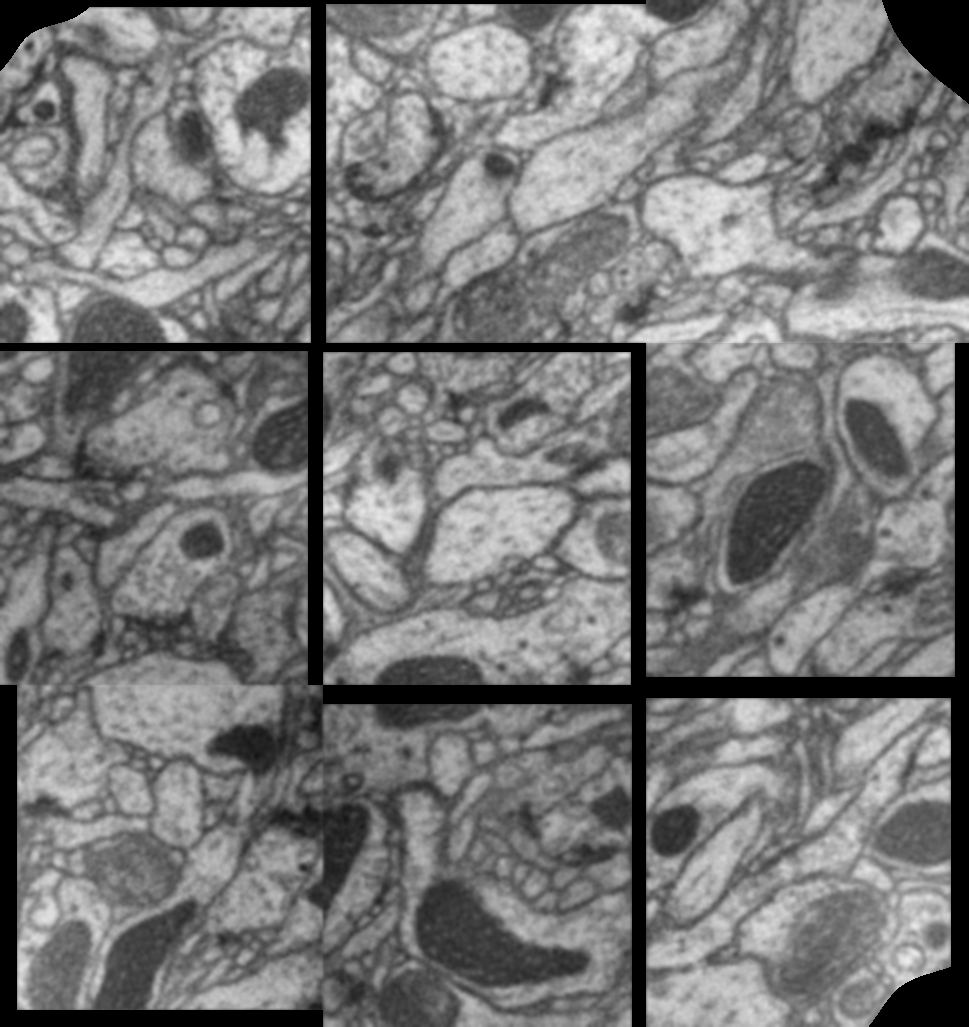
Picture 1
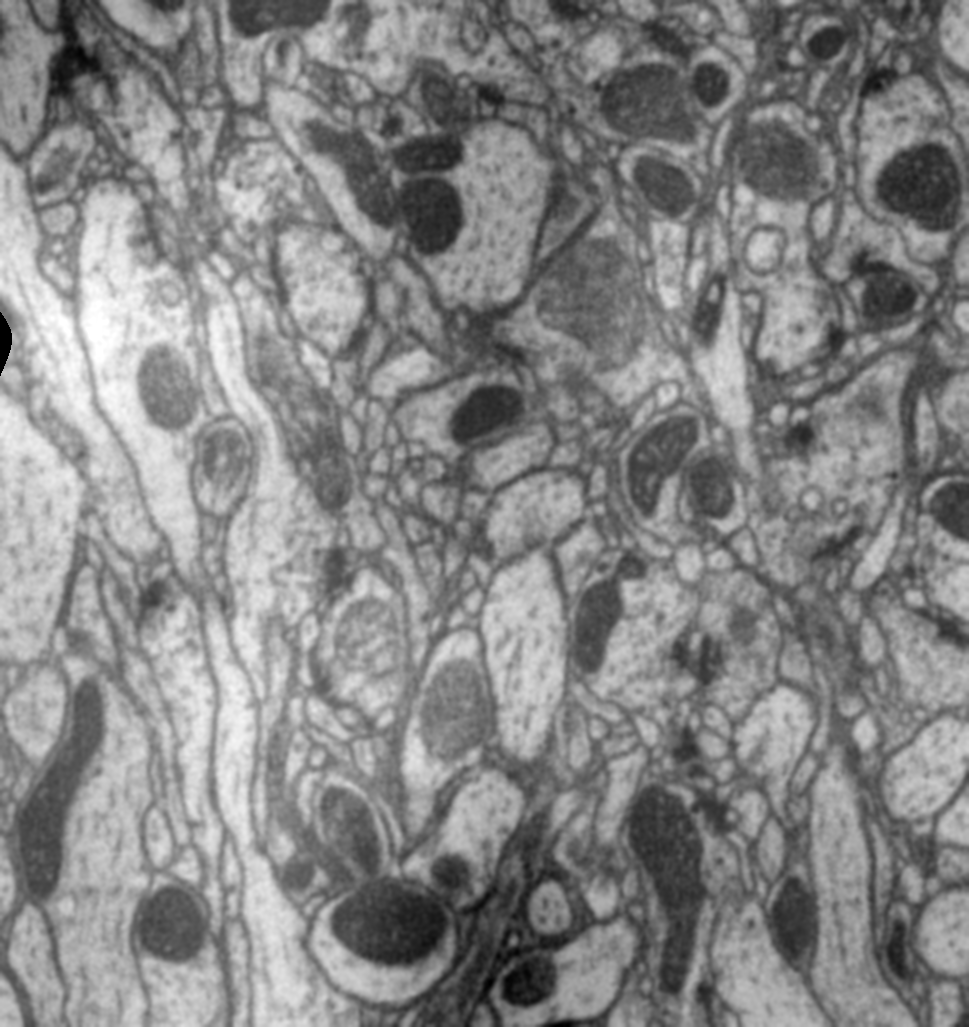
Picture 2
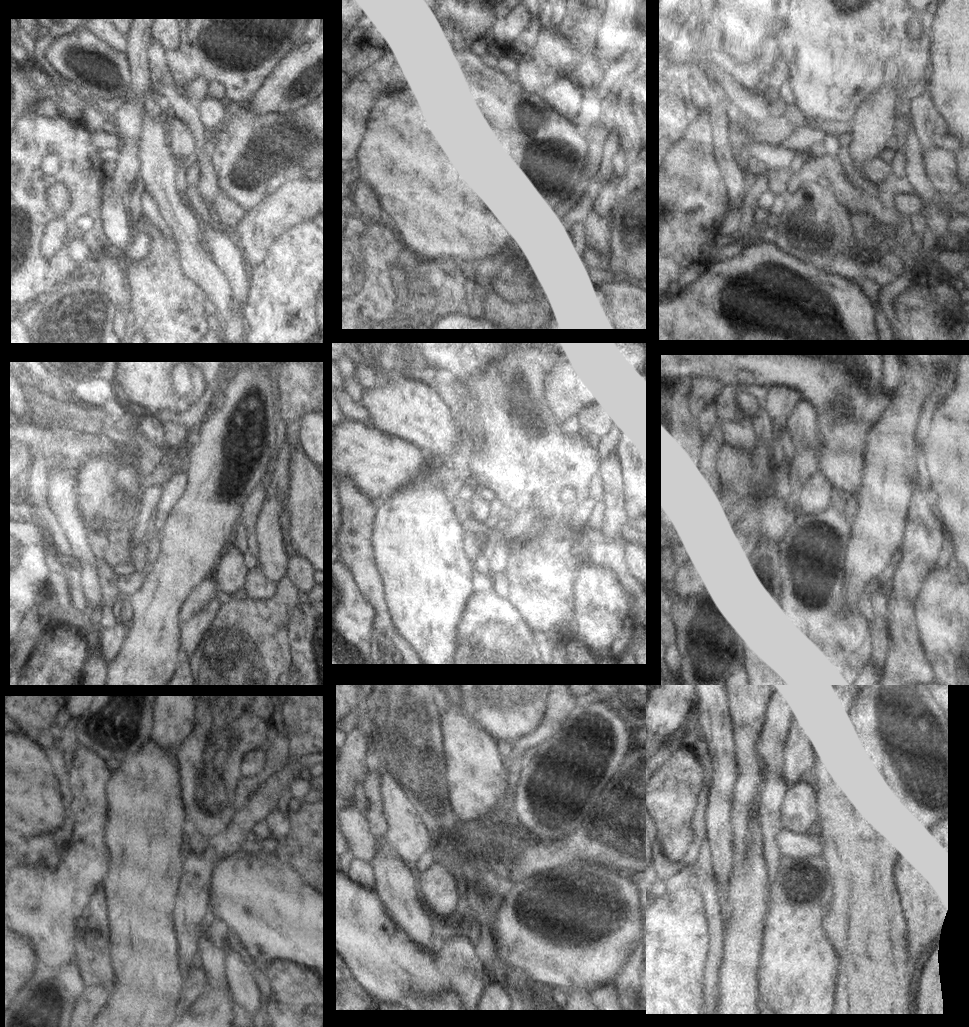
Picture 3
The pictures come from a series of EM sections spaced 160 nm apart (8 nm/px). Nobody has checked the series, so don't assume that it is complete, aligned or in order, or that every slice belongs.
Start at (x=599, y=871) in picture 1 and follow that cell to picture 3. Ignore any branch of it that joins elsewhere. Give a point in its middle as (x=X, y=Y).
(x=814, y=497)

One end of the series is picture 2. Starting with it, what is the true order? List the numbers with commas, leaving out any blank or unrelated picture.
2, 3, 1

